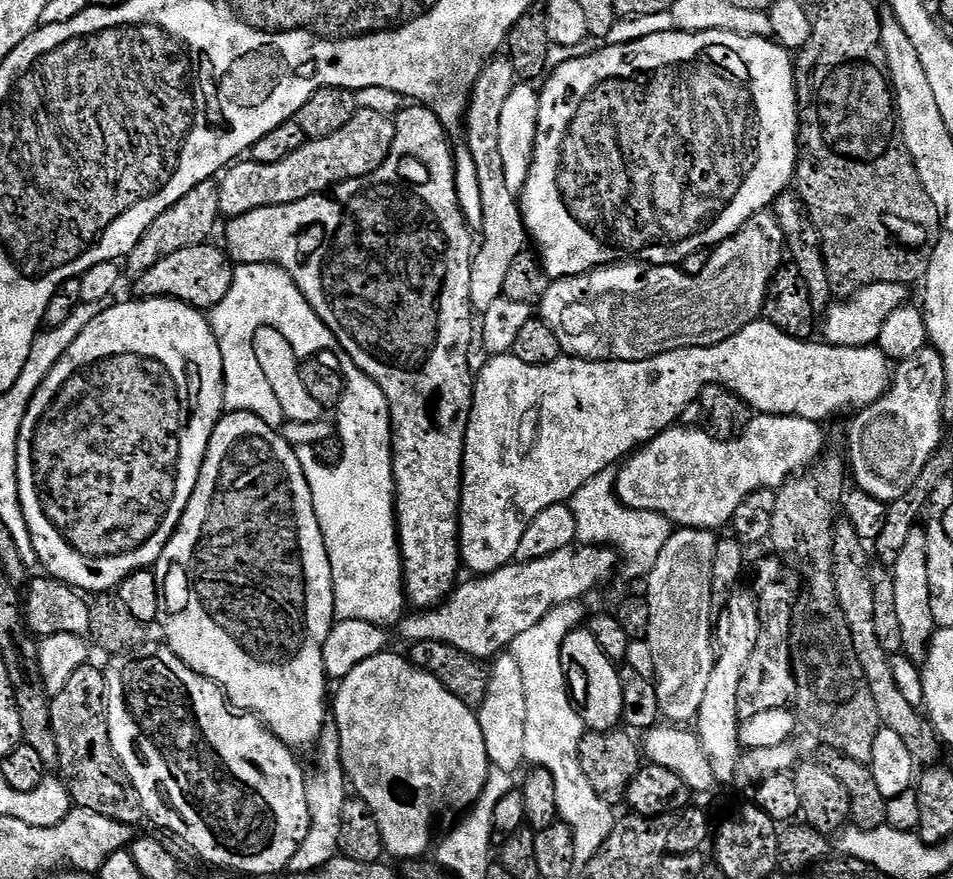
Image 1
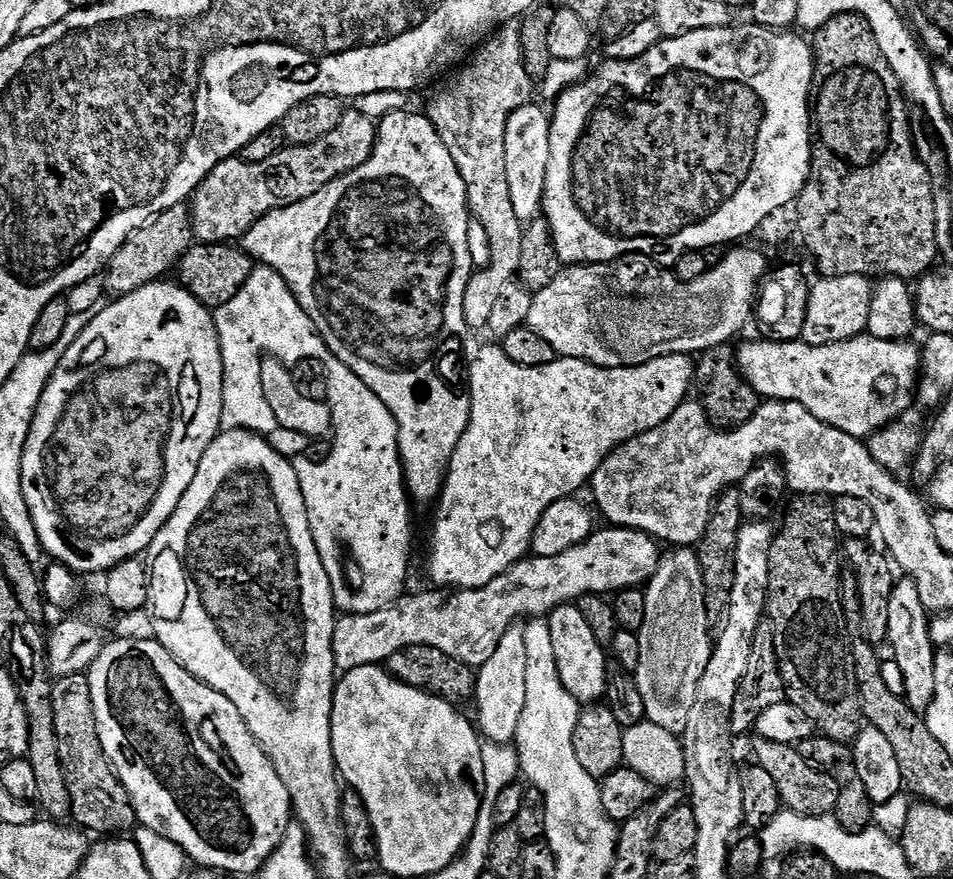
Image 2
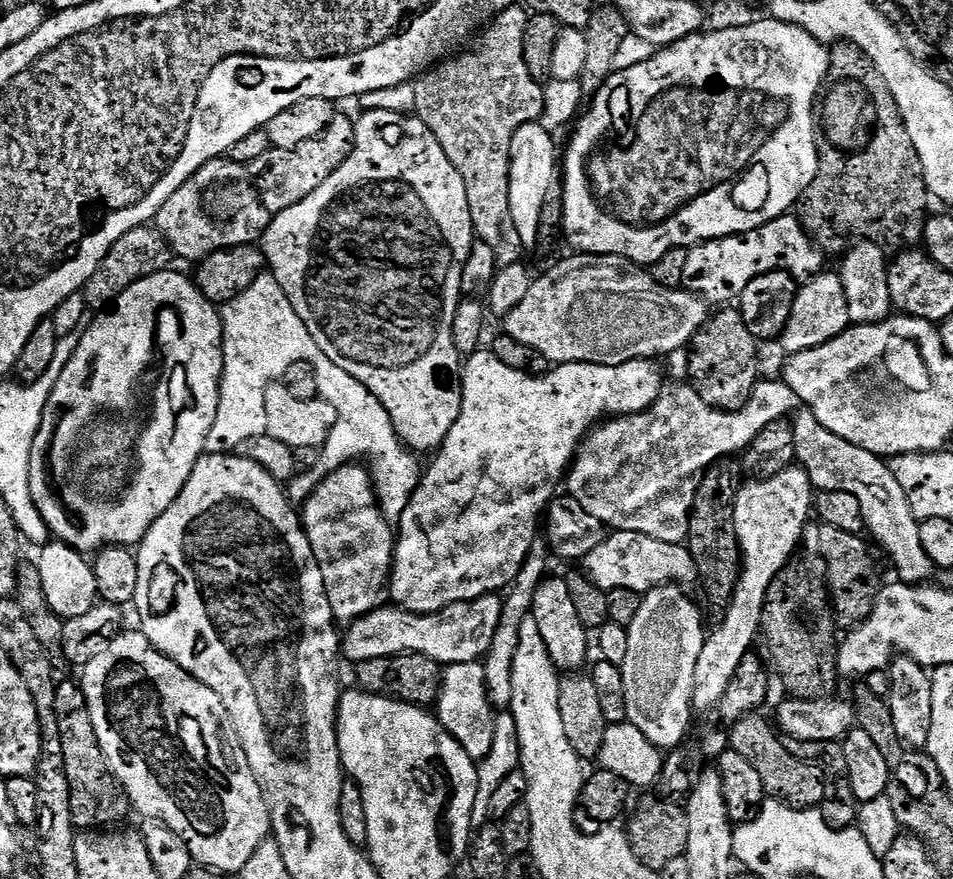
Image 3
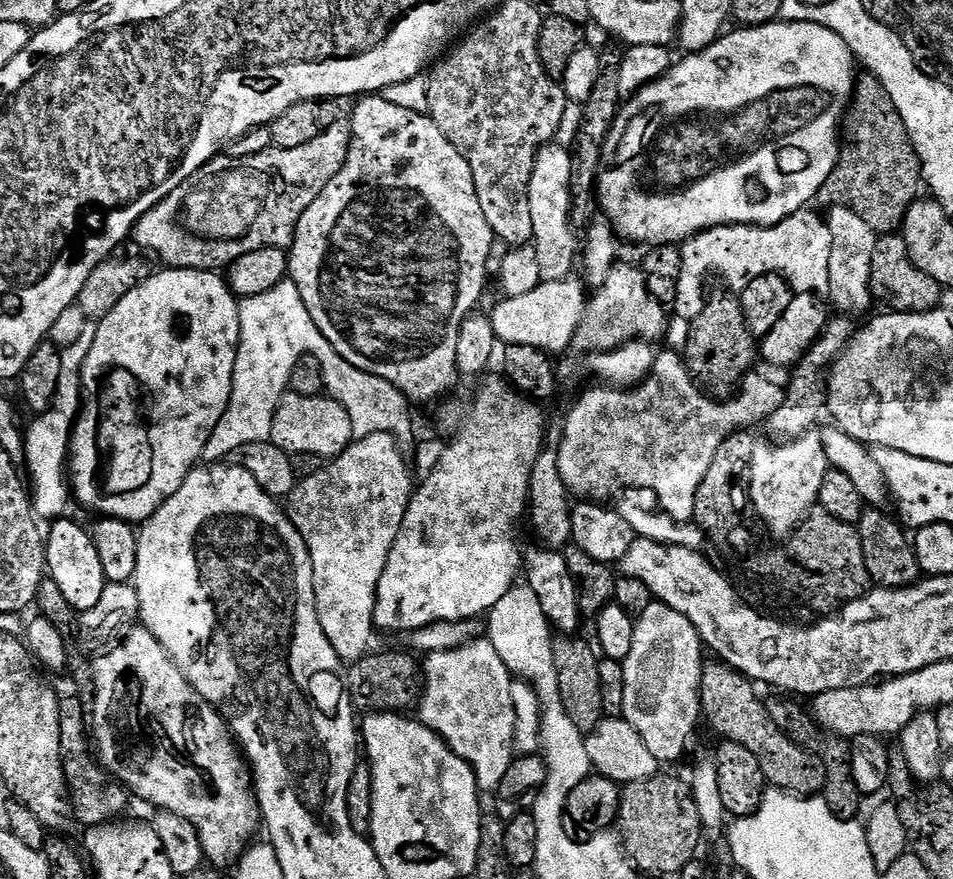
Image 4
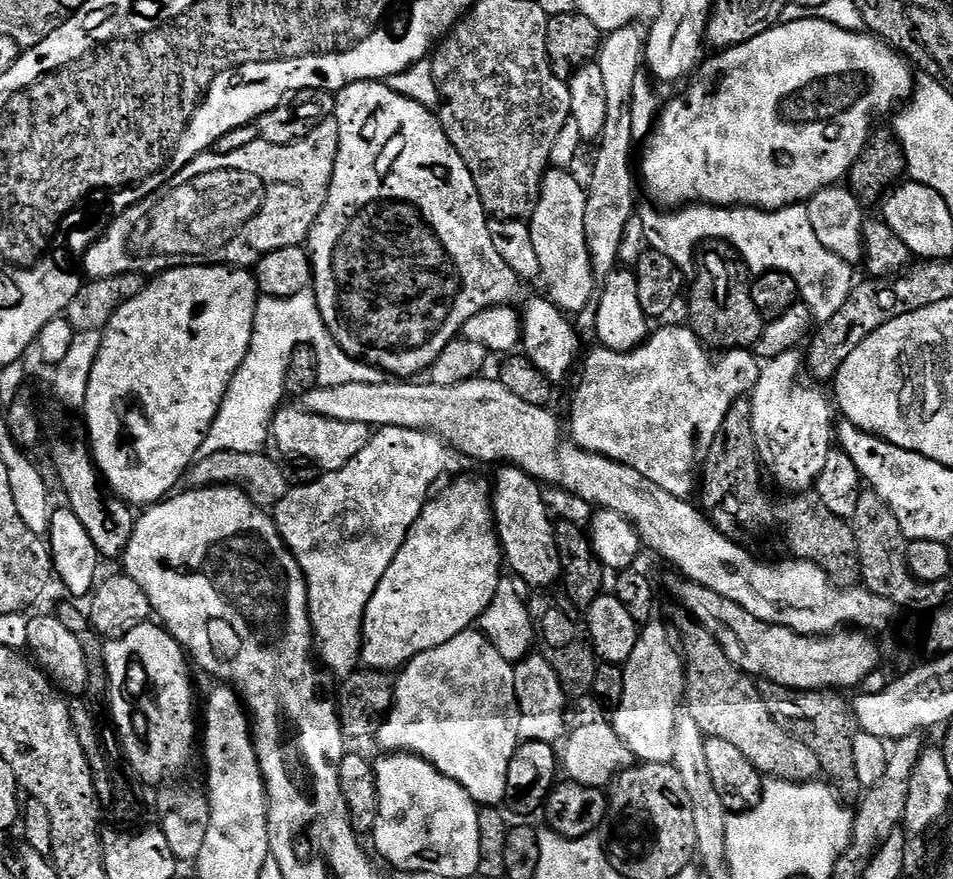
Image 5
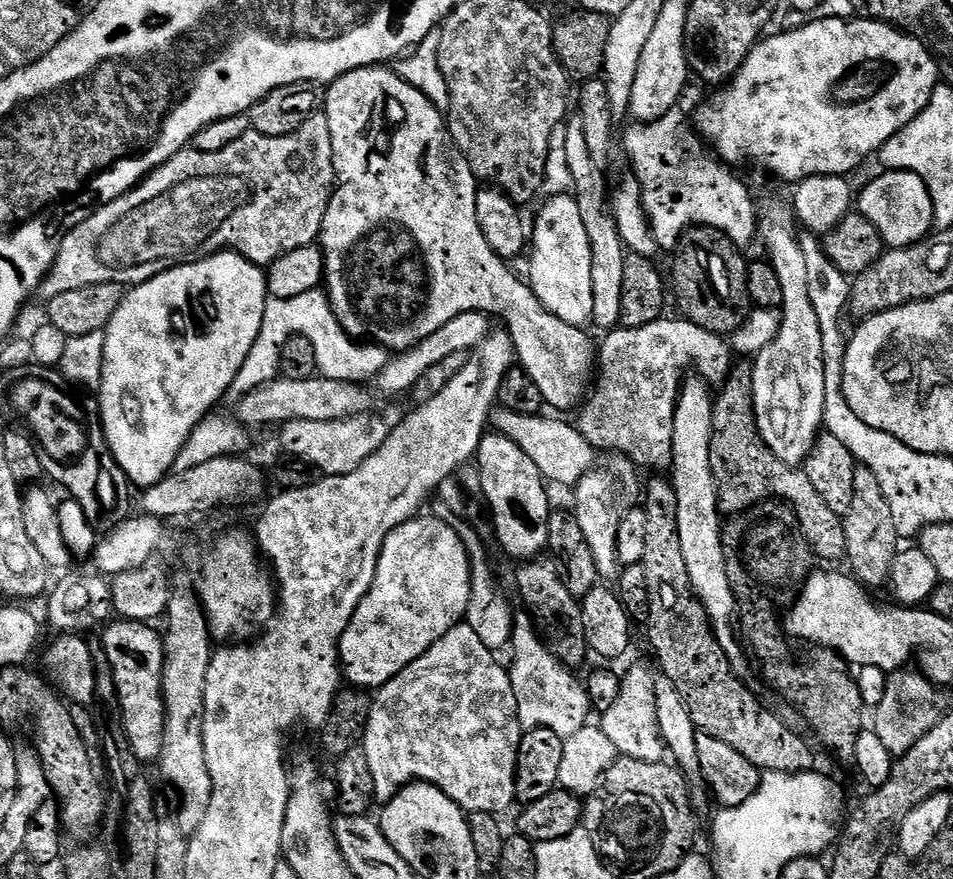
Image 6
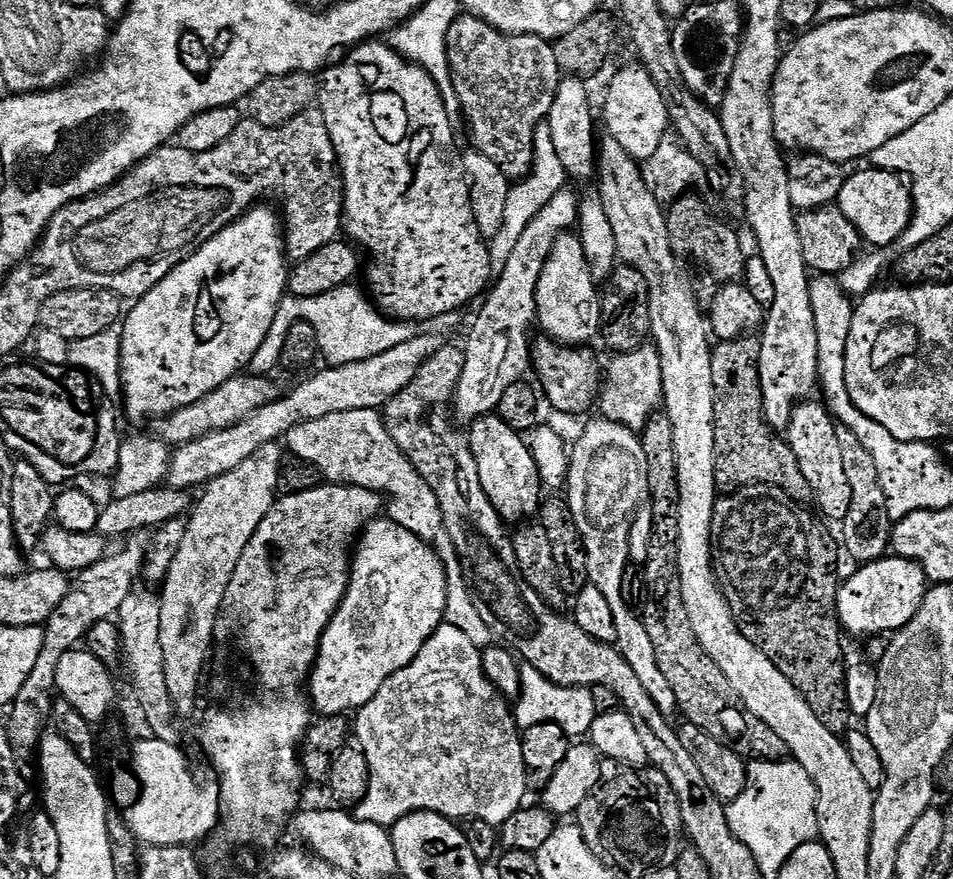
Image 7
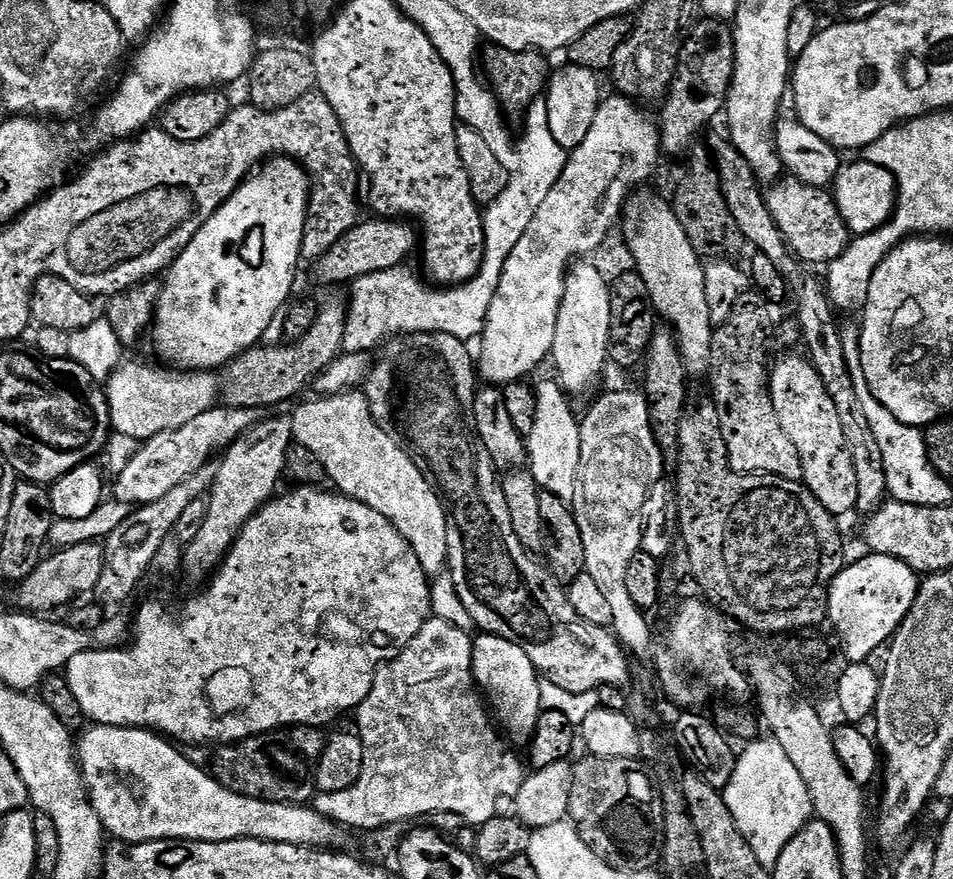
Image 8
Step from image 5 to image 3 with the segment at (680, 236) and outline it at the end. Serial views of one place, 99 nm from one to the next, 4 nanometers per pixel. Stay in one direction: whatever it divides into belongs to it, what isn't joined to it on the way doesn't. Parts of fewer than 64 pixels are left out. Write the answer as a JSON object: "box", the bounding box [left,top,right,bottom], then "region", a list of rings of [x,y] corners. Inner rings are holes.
{"box":[694,214,825,306],"region":[[[792,214],[780,216],[768,227],[760,229],[758,233],[747,233],[746,237],[728,237],[699,245],[696,250],[698,262],[696,264],[695,261],[694,268],[704,275],[699,288],[701,295],[711,303],[724,306],[734,302],[732,300],[744,293],[758,276],[760,278],[773,271],[787,271],[798,280],[806,280],[820,274],[825,267],[824,258],[794,217]]]}

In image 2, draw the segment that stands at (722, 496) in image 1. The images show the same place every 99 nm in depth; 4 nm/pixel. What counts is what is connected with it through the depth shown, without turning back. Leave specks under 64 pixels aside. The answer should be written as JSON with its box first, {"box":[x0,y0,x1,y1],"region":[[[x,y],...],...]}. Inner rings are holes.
{"box":[590,400,930,561],"region":[[[688,400],[680,404],[660,426],[654,430],[643,432],[624,444],[620,444],[602,462],[590,481],[590,489],[597,506],[604,514],[607,523],[621,528],[632,528],[645,532],[661,543],[668,542],[673,547],[695,547],[699,545],[705,534],[712,505],[719,499],[721,493],[739,485],[757,461],[777,458],[786,476],[787,489],[802,496],[822,496],[830,498],[837,496],[859,498],[874,511],[877,535],[886,544],[885,549],[895,561],[909,561],[910,550],[902,550],[906,543],[918,539],[930,529],[930,512],[926,510],[921,498],[899,480],[893,473],[874,462],[867,445],[856,436],[844,431],[829,429],[828,426],[812,416],[802,404],[796,401],[766,400],[761,403],[750,421],[742,426],[729,430],[719,430],[713,427],[708,415],[699,401]],[[828,433],[829,450],[823,443]],[[826,493],[826,494],[824,494]]]}

